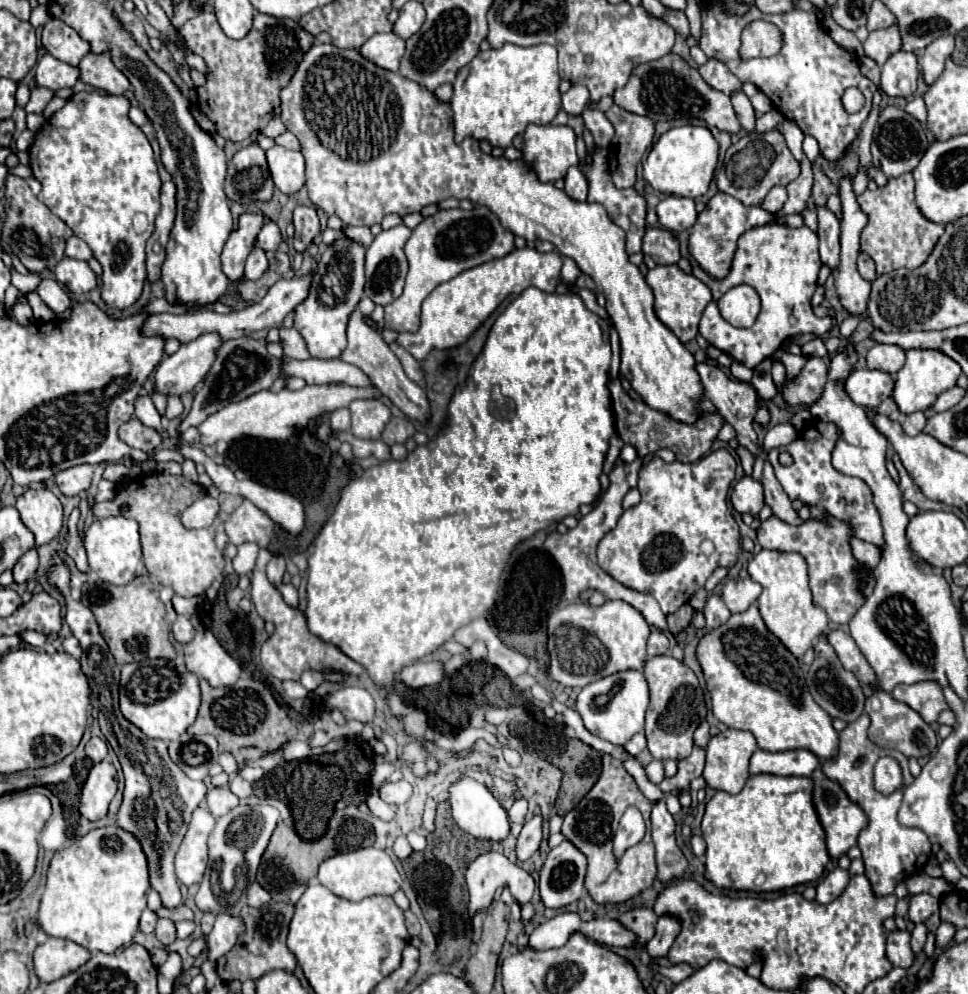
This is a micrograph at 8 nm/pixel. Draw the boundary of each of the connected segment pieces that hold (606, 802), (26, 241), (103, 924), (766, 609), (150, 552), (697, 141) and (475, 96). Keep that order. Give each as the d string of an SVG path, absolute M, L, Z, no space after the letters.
M610 754L602 756L602 774L598 782L592 786L592 790L578 802L574 810L570 810L564 816L562 822L562 834L566 840L570 840L586 858L588 858L588 872L584 886L592 900L596 904L618 904L626 902L628 898L638 896L642 890L650 888L656 878L656 862L654 862L654 844L650 838L650 828L646 836L636 844L634 848L628 848L622 858L614 858L612 854L612 838L616 834L616 826L620 822L620 816L628 806L638 806L646 824L650 826L650 812L652 804L648 798L640 792L634 778L626 772L624 764Z
M6 176L6 218L2 224L2 232L10 238L12 252L30 272L40 272L44 268L52 270L64 258L66 240L72 236L72 230L38 200L40 188L42 186L34 176Z
M118 826L98 828L88 832L76 844L58 850L50 860L46 874L46 890L42 894L40 912L38 912L38 926L48 936L72 940L90 952L98 950L104 954L112 954L120 946L132 944L132 938L138 932L140 914L146 908L148 892L150 892L148 862L138 840Z
M760 550L748 564L748 574L754 582L762 584L762 594L758 598L760 614L766 622L766 628L798 658L802 660L804 652L812 648L822 634L828 632L828 616L822 608L812 604L812 592L808 586L806 562L800 554Z
M160 472L140 474L128 486L118 490L112 500L100 502L92 506L96 518L106 516L124 516L134 518L140 524L140 540L142 540L142 556L146 570L164 586L170 586L178 596L192 598L204 594L216 576L224 570L224 556L214 544L216 524L224 522L236 506L240 506L242 498L234 494L220 494L220 512L218 520L202 530L186 530L180 522L180 514L194 502L198 496L204 496L204 488L200 484L188 482L182 476L166 476Z
M680 126L664 132L652 146L644 162L644 178L656 192L676 194L686 198L700 198L706 194L716 170L719 145L704 126Z
M504 44L498 50L478 52L464 68L458 70L452 82L452 124L454 140L460 144L466 136L488 140L492 146L506 148L516 134L522 134L528 124L550 124L560 110L558 92L558 60L556 48L550 44L522 48Z

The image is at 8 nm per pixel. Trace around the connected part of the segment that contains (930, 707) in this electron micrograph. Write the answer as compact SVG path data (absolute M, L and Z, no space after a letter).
M916 682L910 686L900 684L894 688L892 696L914 708L928 724L936 722L940 712L948 708L942 686L938 682Z

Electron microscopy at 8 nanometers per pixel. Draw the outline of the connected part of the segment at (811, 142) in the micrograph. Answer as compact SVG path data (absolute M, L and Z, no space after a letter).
M804 136L804 142L802 142L802 150L804 154L808 156L810 162L816 162L816 158L820 156L820 148L818 148L818 142L812 138L812 136Z

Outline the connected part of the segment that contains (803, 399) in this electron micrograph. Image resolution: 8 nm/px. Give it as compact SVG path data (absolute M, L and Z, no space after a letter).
M808 358L794 382L784 382L782 396L790 406L812 404L822 396L826 384L826 364L822 358Z

